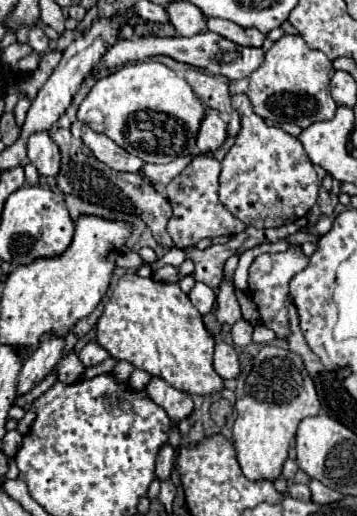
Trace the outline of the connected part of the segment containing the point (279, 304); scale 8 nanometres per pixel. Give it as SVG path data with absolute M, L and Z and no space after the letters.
M289 246L285 252L277 254L261 254L253 260L249 268L249 296L257 304L261 324L275 330L279 338L289 336L289 320L287 320L287 294L289 294L289 280L307 266L307 256L301 254L299 246Z

